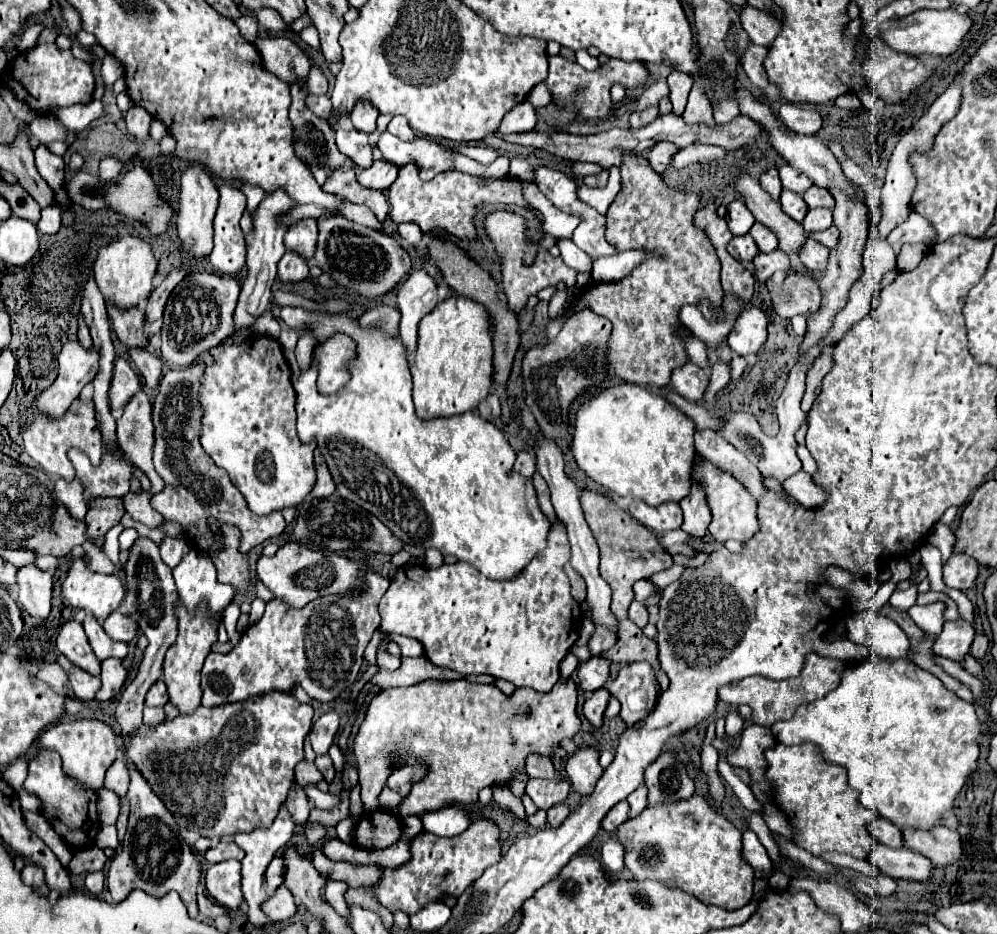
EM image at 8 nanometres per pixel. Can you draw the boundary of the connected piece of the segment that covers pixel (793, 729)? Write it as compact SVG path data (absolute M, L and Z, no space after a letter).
M871 657L857 667L845 669L835 691L819 701L799 705L793 719L773 723L771 731L783 745L801 745L809 741L817 745L827 763L845 767L849 785L861 795L859 801L899 829L931 829L941 821L943 813L953 807L967 777L977 769L977 737L981 733L981 723L971 703L961 701L955 693L945 689L937 677L923 671L913 661Z

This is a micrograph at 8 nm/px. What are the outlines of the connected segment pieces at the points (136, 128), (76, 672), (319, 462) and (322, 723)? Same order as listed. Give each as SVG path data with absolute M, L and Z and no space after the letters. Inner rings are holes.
M133 105L133 107L127 111L127 115L125 115L127 129L129 129L129 133L131 133L133 137L137 137L137 139L149 137L151 119L153 119L153 117L151 117L143 107L139 107L139 105Z
M59 655L57 663L59 663L59 665L63 667L63 671L67 673L69 681L71 681L71 687L73 687L73 691L75 691L75 695L77 695L77 699L81 699L81 701L91 701L91 699L95 699L95 691L99 691L99 677L93 677L93 675L89 675L87 671L75 667L75 665L69 663L67 657L63 657L63 655Z
M319 449L315 451L315 471L317 471L317 481L315 481L315 487L311 489L311 495L323 499L323 497L335 493L335 483L329 475L329 469L325 465L323 455L319 455Z
M335 711L323 713L323 715L313 723L313 729L311 729L309 737L311 737L313 751L315 751L317 755L329 751L329 747L333 745L333 739L335 739L337 729L339 729L339 715L337 715Z

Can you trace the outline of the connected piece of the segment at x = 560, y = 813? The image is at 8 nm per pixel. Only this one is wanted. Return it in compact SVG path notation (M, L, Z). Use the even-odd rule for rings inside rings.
M565 803L553 805L553 807L547 811L547 821L549 821L551 827L559 827L567 817L569 817L569 807L567 807Z

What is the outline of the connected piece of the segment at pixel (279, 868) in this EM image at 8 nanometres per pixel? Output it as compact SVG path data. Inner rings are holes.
M275 855L275 859L267 867L267 893L273 895L279 885L283 885L283 875L285 875L285 863L281 855Z

